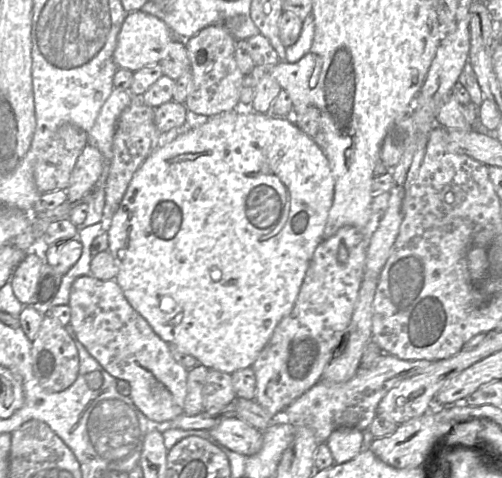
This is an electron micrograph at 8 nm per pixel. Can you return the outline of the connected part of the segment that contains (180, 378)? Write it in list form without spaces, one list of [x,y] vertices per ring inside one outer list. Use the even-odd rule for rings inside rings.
[[[78,277],[72,283],[68,306],[78,340],[111,376],[129,383],[129,397],[153,425],[184,413],[188,370],[175,361],[168,343],[131,307],[115,280]]]

